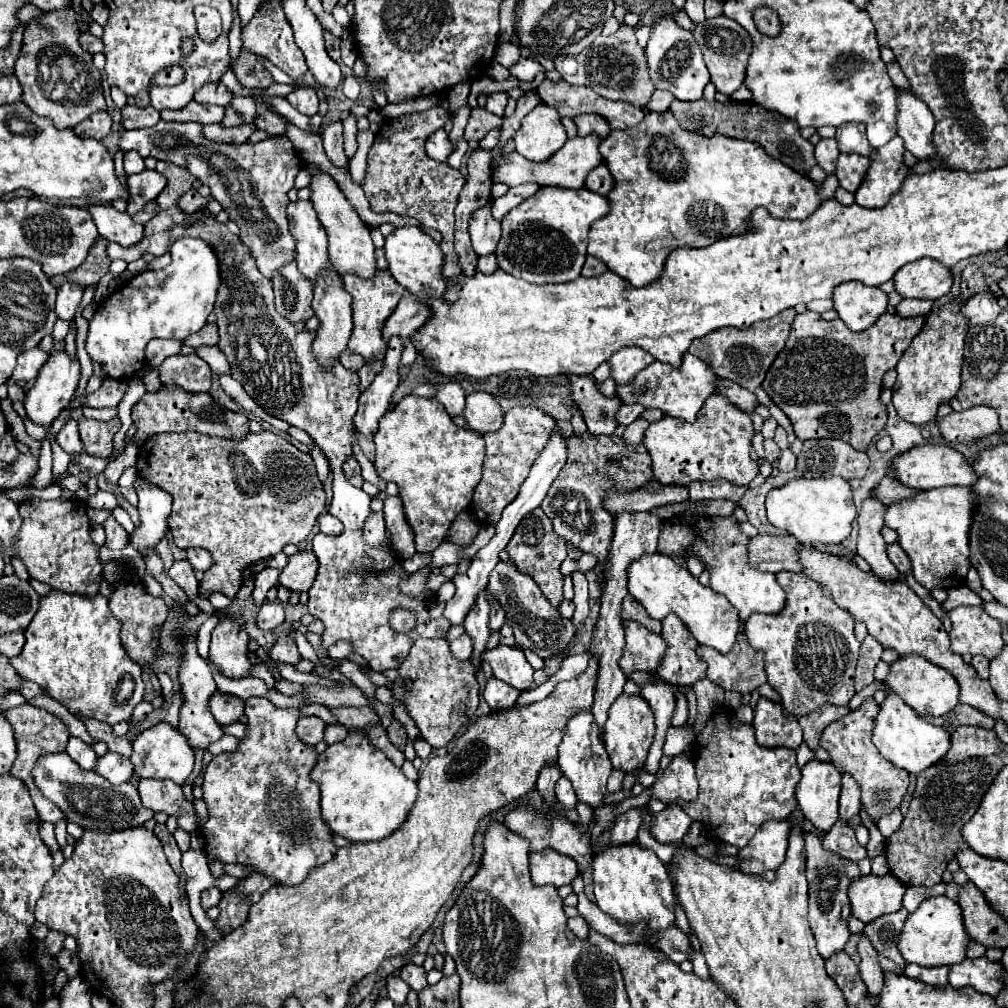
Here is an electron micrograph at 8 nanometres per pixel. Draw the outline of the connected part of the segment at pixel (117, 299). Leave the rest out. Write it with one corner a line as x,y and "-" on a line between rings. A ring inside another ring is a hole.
180,238
170,248
172,262
162,270
146,270
130,280
130,284
120,286
114,294
110,294
90,318
90,330
86,338
86,352
90,354
92,362
100,364
102,372
108,378
126,380
144,368
144,346
152,338
176,338
184,340
190,334
198,332
204,324
208,314
214,308
214,300
220,288
220,264
216,252
206,244
202,238

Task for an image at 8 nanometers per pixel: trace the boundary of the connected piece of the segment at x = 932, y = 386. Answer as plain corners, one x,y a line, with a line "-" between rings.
968,264
962,272
962,294
956,302
950,302
942,308
942,312
934,312
926,318
926,326
914,338
906,354
900,358
896,372
898,380
892,388
892,404
898,416
910,424
924,426
936,418
936,410
942,402
952,400
958,394
962,384
962,350
964,350
964,336
966,336
966,320
960,314
960,304
966,298
978,292
990,292
984,284
984,276
976,264

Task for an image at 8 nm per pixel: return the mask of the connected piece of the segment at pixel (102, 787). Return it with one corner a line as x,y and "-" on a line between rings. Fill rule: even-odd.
66,752
42,754
34,764
32,778
40,788
40,792
64,812
68,822
74,822
86,830
100,830
108,834
120,832
126,828
142,826
146,820
154,816
150,808
142,806
134,784
126,782
126,784
112,786
110,782
106,782
106,778
98,776
96,772
82,770

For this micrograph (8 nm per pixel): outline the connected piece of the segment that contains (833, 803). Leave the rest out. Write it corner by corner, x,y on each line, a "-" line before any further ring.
810,760
802,768
802,780
796,788
796,800
802,814
818,828
828,832
838,820
838,798
842,774
832,762

